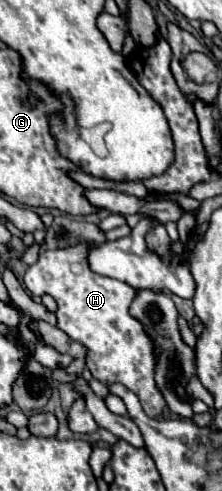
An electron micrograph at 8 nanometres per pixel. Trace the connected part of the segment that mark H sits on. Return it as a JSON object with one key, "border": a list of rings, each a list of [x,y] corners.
{"border":[[[83,241],[67,249],[43,251],[37,263],[27,269],[23,283],[33,297],[47,293],[57,301],[57,327],[87,349],[85,367],[91,371],[91,375],[105,385],[125,385],[139,397],[143,411],[149,417],[157,417],[167,403],[155,383],[155,343],[147,335],[143,323],[129,313],[131,301],[137,297],[137,289],[123,281],[93,273],[87,261],[91,249],[91,241]]]}

